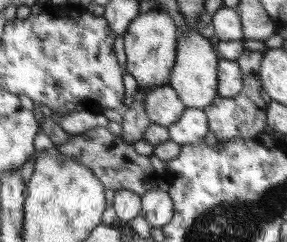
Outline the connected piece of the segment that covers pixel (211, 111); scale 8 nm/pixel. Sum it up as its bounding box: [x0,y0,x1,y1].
[203,50,268,145]

